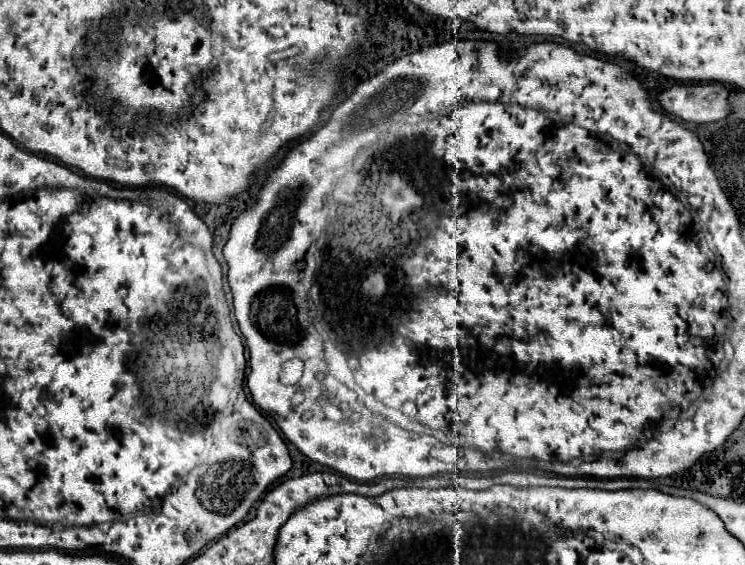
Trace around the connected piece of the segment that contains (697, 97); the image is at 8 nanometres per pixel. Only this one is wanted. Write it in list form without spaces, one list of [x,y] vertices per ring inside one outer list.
[[[673,84],[657,96],[663,112],[685,122],[717,122],[729,116],[729,92],[721,84]]]

